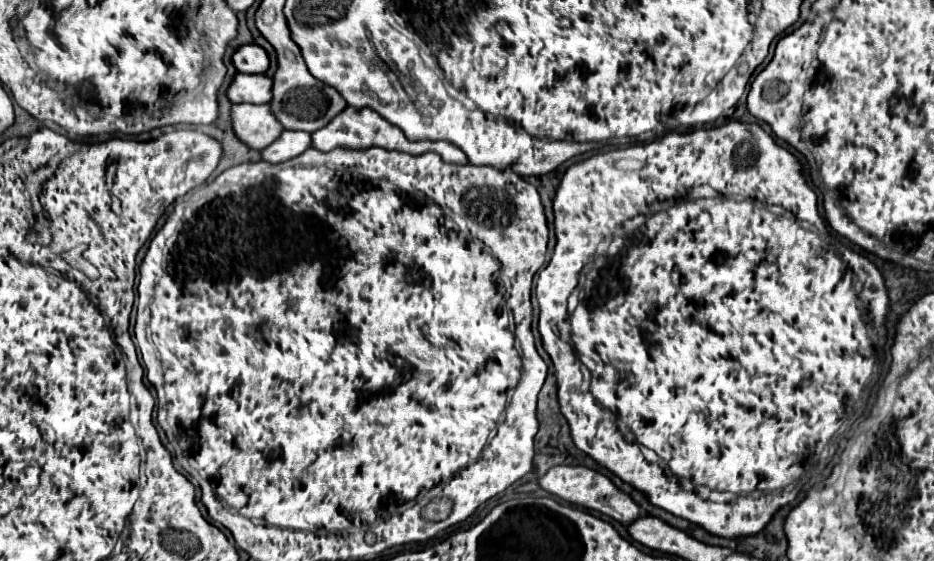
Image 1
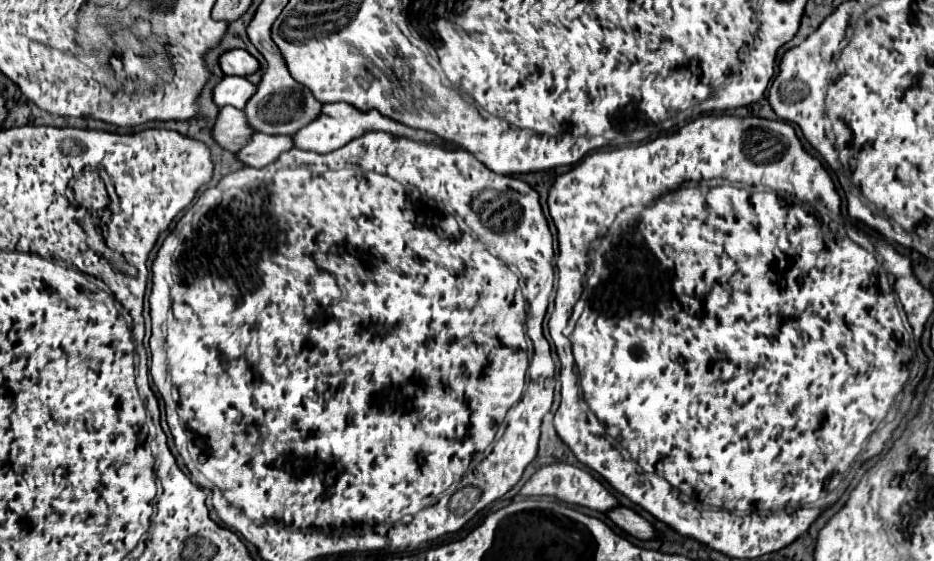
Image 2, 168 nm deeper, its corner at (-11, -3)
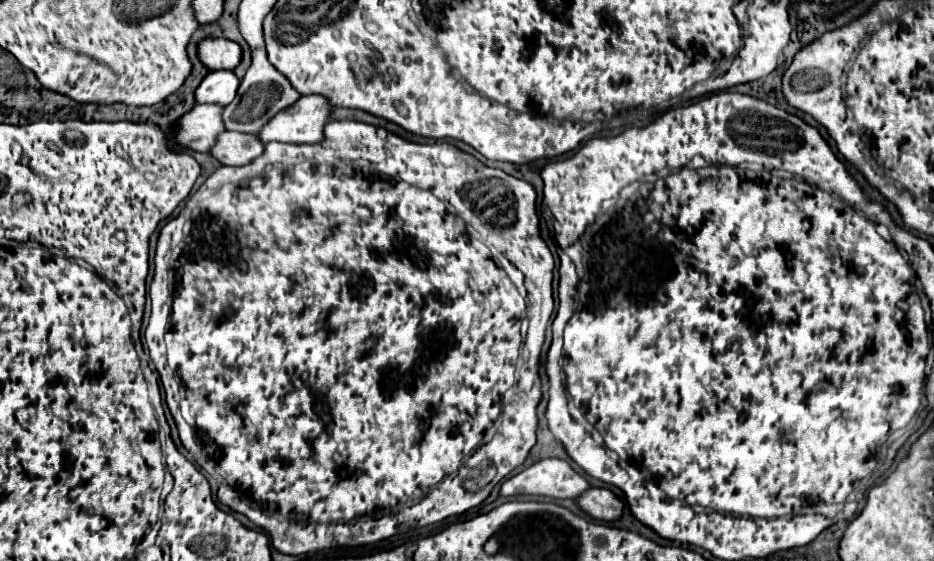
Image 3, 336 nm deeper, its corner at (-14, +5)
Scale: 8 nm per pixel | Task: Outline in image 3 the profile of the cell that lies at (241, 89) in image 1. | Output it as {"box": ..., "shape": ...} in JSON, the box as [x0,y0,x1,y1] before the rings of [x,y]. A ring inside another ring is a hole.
{"box":[196,71,240,105],"shape":[[[210,71],[200,87],[196,89],[196,103],[218,103],[228,105],[234,101],[240,87],[240,79],[234,75],[234,71]]]}

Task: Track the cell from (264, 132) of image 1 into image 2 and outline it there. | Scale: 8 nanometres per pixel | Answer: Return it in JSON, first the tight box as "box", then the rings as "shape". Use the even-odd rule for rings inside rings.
{"box":[211,105,253,153],"shape":[[[227,105],[219,109],[211,135],[221,149],[233,153],[233,151],[239,151],[249,141],[249,137],[253,135],[253,129],[247,125],[243,111]]]}

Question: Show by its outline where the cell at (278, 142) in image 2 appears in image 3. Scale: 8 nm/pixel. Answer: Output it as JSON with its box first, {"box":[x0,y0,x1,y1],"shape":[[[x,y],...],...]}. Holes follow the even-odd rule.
{"box":[210,131,264,165],"shape":[[[224,131],[214,151],[210,151],[222,165],[246,165],[264,153],[264,143],[254,133]]]}

